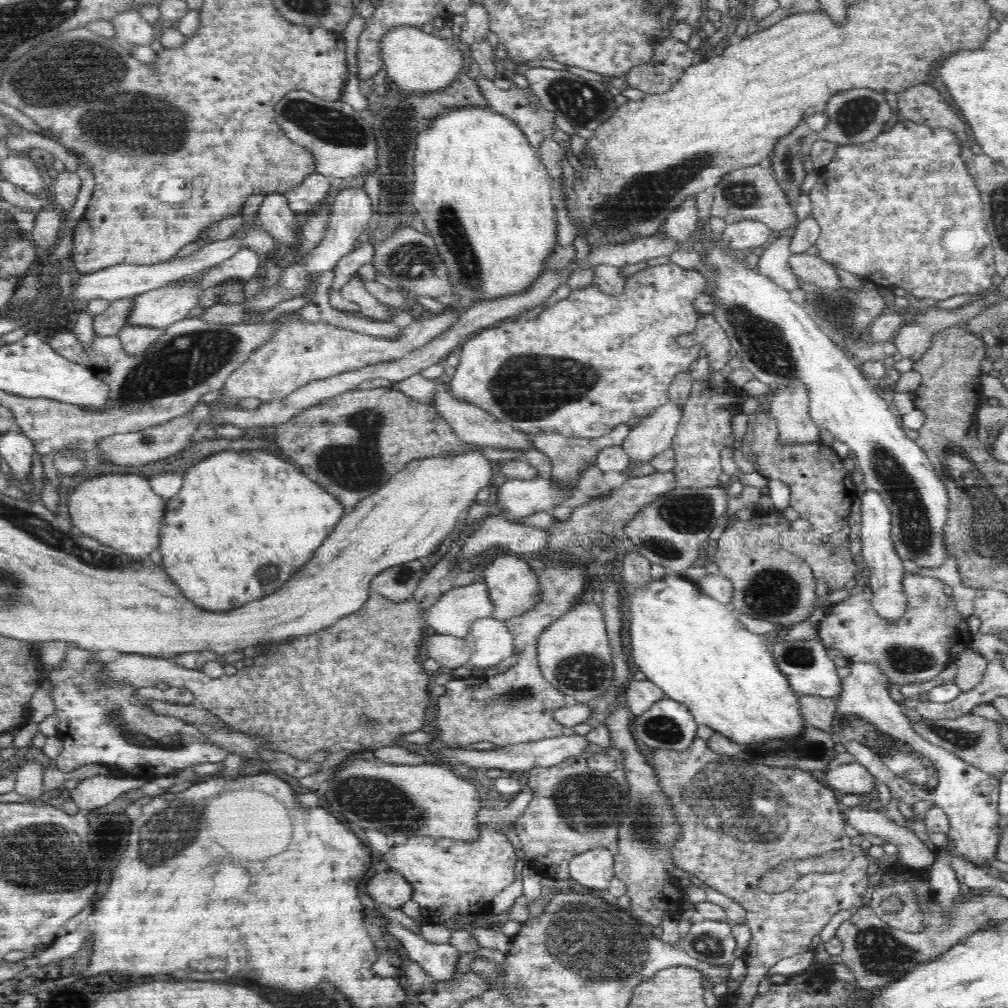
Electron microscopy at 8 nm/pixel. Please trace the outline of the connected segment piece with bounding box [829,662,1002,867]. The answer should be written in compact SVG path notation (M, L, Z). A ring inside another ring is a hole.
M850 662L849 667L850 675L841 680L841 686L845 689L842 690L842 696L835 700L836 714L829 733L838 736L854 759L876 780L888 786L892 798L911 805L920 800L936 802L945 814L948 814L949 824L952 826L948 836L954 838L952 844L956 844L957 852L960 852L966 860L980 864L978 867L986 864L988 858L994 858L994 854L997 854L997 846L1001 845L1002 840L1002 830L998 826L999 778L984 773L957 755L951 754L941 746L930 744L914 733L906 711L889 696L890 693L886 688L886 684L890 684L889 678L882 674L877 662Z

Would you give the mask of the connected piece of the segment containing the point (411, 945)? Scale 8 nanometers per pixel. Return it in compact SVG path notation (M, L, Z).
M394 922L386 924L386 930L400 941L407 950L408 958L416 961L422 969L436 981L451 981L456 973L456 963L460 952L450 945L432 944L424 940L419 934L406 929L403 925Z

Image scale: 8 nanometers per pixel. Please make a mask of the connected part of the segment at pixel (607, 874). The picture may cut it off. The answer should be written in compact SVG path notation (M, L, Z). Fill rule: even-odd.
M592 848L574 855L569 864L569 874L589 889L607 889L614 877L614 850Z

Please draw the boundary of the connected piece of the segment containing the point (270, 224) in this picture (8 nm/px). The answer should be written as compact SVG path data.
M280 193L266 195L258 207L258 219L262 222L264 231L272 234L272 237L284 243L284 246L291 248L300 240L296 217L288 201Z

